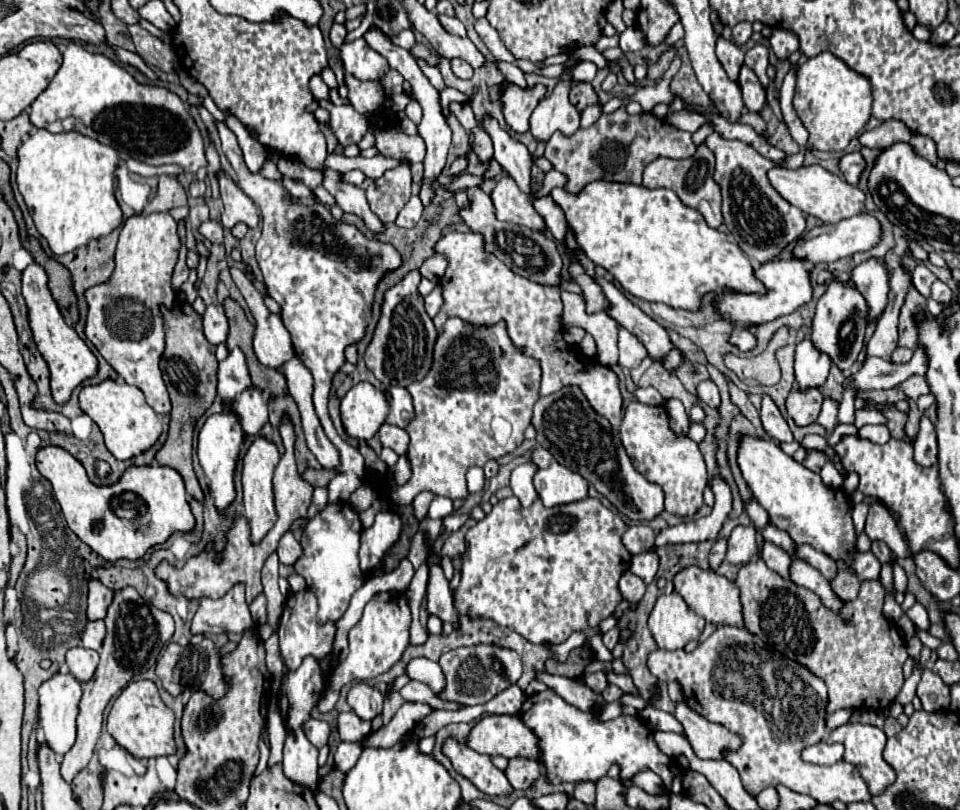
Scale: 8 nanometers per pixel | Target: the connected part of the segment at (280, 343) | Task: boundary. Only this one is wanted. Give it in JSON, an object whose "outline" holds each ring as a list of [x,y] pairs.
{"outline":[[[231,268],[231,276],[233,276],[237,288],[241,290],[241,294],[245,296],[249,310],[255,318],[253,346],[255,346],[255,354],[257,354],[259,362],[269,368],[279,368],[279,364],[283,364],[283,360],[289,360],[291,356],[295,356],[289,332],[283,326],[281,316],[271,314],[267,310],[267,306],[263,304],[263,294],[259,294],[253,288],[251,280],[241,270]]]}

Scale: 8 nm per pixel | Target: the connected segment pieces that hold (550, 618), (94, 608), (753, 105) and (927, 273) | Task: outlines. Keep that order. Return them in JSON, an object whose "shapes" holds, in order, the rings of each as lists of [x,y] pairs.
{"shapes":[[[[515,496],[499,500],[465,536],[467,552],[463,556],[463,574],[453,592],[455,612],[459,616],[495,620],[531,644],[561,644],[571,632],[597,626],[603,618],[611,616],[623,600],[617,582],[631,562],[631,556],[627,556],[621,544],[625,530],[625,522],[597,498],[583,498],[555,508],[545,508],[541,500],[523,508]]],[[[91,580],[87,618],[89,620],[103,620],[111,600],[113,600],[113,592],[109,588],[103,588],[103,584],[99,584],[99,580]]],[[[743,64],[741,70],[739,70],[739,80],[737,82],[739,82],[743,104],[747,106],[747,110],[749,112],[759,112],[765,104],[765,90],[759,84],[755,72]]],[[[917,264],[911,276],[913,276],[913,286],[919,290],[919,294],[929,296],[931,284],[937,280],[937,278],[935,278],[935,274],[933,274],[925,264]]]]}

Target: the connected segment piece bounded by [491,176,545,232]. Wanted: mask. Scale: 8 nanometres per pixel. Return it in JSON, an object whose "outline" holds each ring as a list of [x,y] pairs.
{"outline":[[[505,176],[497,182],[497,186],[491,194],[491,200],[495,204],[499,220],[519,224],[519,226],[525,226],[525,228],[531,228],[537,232],[541,232],[545,228],[545,220],[533,208],[531,196],[525,194],[511,176]]]}

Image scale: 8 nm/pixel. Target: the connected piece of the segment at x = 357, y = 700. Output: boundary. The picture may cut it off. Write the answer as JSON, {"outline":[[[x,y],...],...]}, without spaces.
{"outline":[[[359,682],[351,688],[347,702],[361,720],[373,720],[383,712],[383,694],[365,682]]]}

